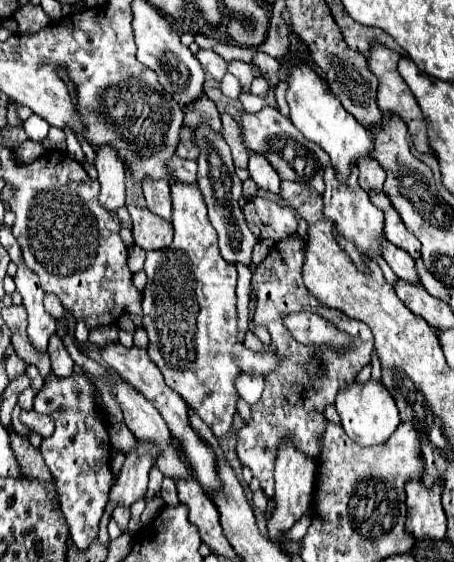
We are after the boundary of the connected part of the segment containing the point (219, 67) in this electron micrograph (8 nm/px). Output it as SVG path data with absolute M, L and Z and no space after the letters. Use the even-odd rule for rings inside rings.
M199 49L195 57L203 65L203 69L209 71L217 81L221 81L223 75L227 73L227 61L221 55L217 55L215 51L211 51L211 49Z

